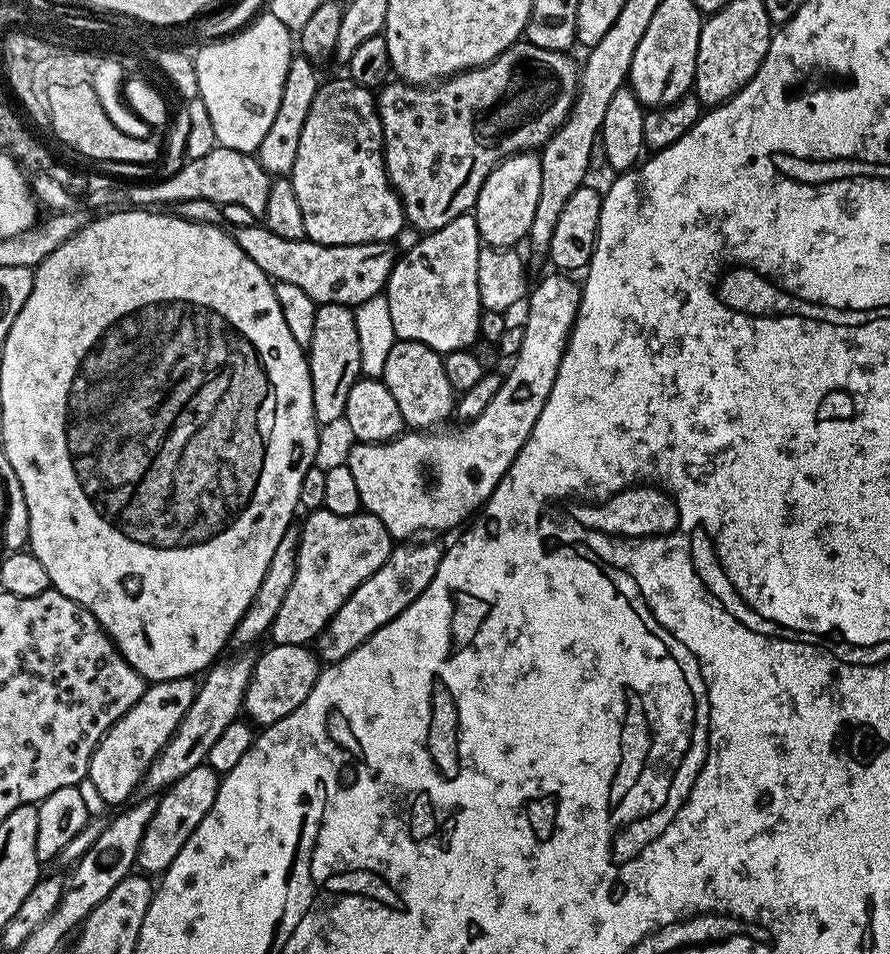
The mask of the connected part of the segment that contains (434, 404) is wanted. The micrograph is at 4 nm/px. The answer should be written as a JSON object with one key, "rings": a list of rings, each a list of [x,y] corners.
{"rings":[[[397,340],[386,357],[382,379],[390,394],[394,394],[394,402],[398,402],[398,410],[402,410],[409,429],[436,430],[447,416],[453,415],[458,393],[450,386],[450,378],[446,378],[444,356],[430,346],[413,340]]]}

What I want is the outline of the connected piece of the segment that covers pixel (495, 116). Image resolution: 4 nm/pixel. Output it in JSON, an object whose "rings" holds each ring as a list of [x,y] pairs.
{"rings":[[[527,42],[511,44],[502,54],[498,54],[491,62],[482,68],[470,68],[467,72],[458,72],[455,76],[441,79],[431,86],[419,84],[406,84],[403,82],[388,82],[379,89],[378,107],[380,110],[380,121],[384,127],[384,166],[388,170],[388,179],[392,187],[400,196],[400,202],[404,205],[404,219],[421,234],[437,232],[442,226],[454,222],[454,218],[467,216],[475,209],[476,199],[486,182],[486,178],[507,157],[516,152],[530,152],[543,149],[548,139],[554,135],[572,110],[572,103],[576,100],[576,92],[580,88],[580,73],[578,64],[571,60],[571,55],[562,52],[551,52],[542,50],[538,46]]]}

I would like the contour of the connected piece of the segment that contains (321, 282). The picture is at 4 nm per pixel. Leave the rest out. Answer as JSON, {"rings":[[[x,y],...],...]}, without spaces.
{"rings":[[[263,223],[235,229],[238,246],[273,282],[290,282],[306,290],[317,305],[346,304],[357,306],[385,291],[388,275],[395,267],[398,252],[391,243],[382,244],[315,244],[313,240],[291,240],[271,232]]]}

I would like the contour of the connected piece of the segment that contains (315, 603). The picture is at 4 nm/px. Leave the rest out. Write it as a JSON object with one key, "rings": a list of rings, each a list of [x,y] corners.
{"rings":[[[312,510],[305,516],[308,517],[300,528],[294,582],[290,582],[290,591],[272,623],[272,644],[311,645],[342,602],[383,566],[394,547],[392,536],[376,516],[339,516],[327,510]]]}

